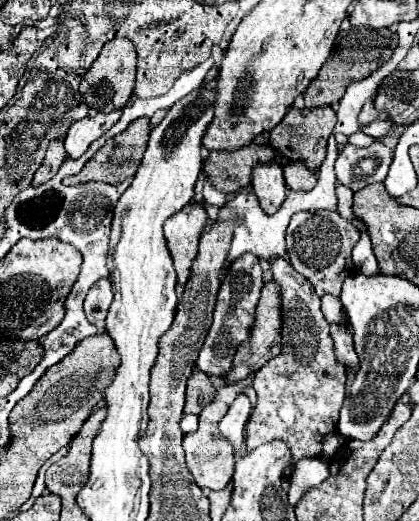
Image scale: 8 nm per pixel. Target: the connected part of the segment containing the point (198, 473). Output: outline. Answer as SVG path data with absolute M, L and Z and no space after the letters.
M211 401L209 405L203 407L203 411L199 413L199 429L195 433L187 433L183 437L183 449L185 449L185 465L191 471L195 483L201 489L213 489L219 491L223 489L231 477L233 477L233 447L225 441L225 437L221 437L217 423L219 419L227 413L227 405L223 401Z

